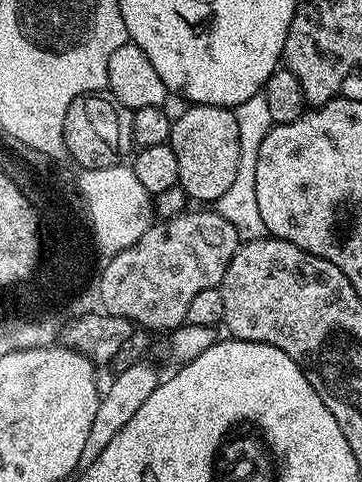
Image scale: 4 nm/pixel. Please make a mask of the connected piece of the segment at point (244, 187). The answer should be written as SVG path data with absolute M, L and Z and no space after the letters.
M261 92L254 98L248 98L246 102L240 103L236 109L235 122L238 124L239 136L239 162L238 174L240 178L234 176L233 185L230 186L230 194L222 194L222 198L216 202L216 210L220 216L230 221L236 227L241 239L245 241L262 240L269 237L266 224L262 222L262 214L258 211L257 194L255 193L255 167L258 160L258 149L262 144L262 139L269 132L273 125L270 118L270 110L267 109L266 98Z

